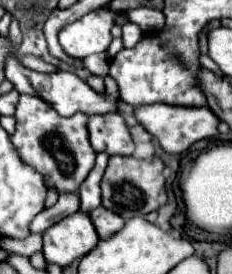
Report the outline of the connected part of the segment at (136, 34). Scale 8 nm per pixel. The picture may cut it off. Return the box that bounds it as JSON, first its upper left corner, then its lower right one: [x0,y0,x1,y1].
[121,23,143,47]

